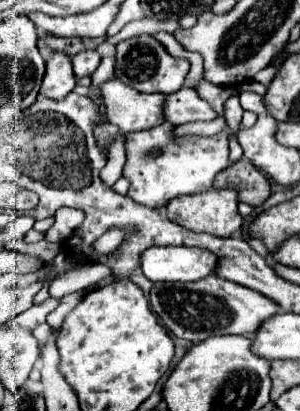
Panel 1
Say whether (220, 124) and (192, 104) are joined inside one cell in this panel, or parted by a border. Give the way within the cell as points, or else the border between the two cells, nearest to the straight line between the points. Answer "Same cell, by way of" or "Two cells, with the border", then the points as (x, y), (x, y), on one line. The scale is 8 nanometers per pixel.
Two cells, with the border (176, 126), (184, 125), (187, 123), (194, 123), (197, 121), (215, 120), (218, 117)

